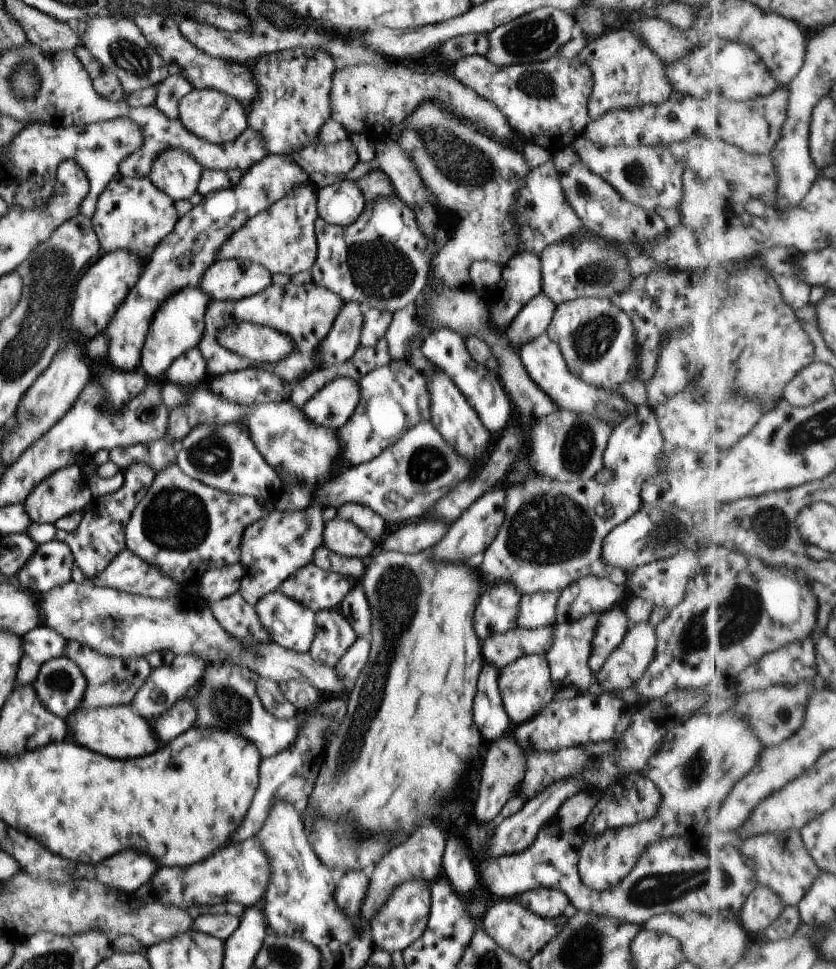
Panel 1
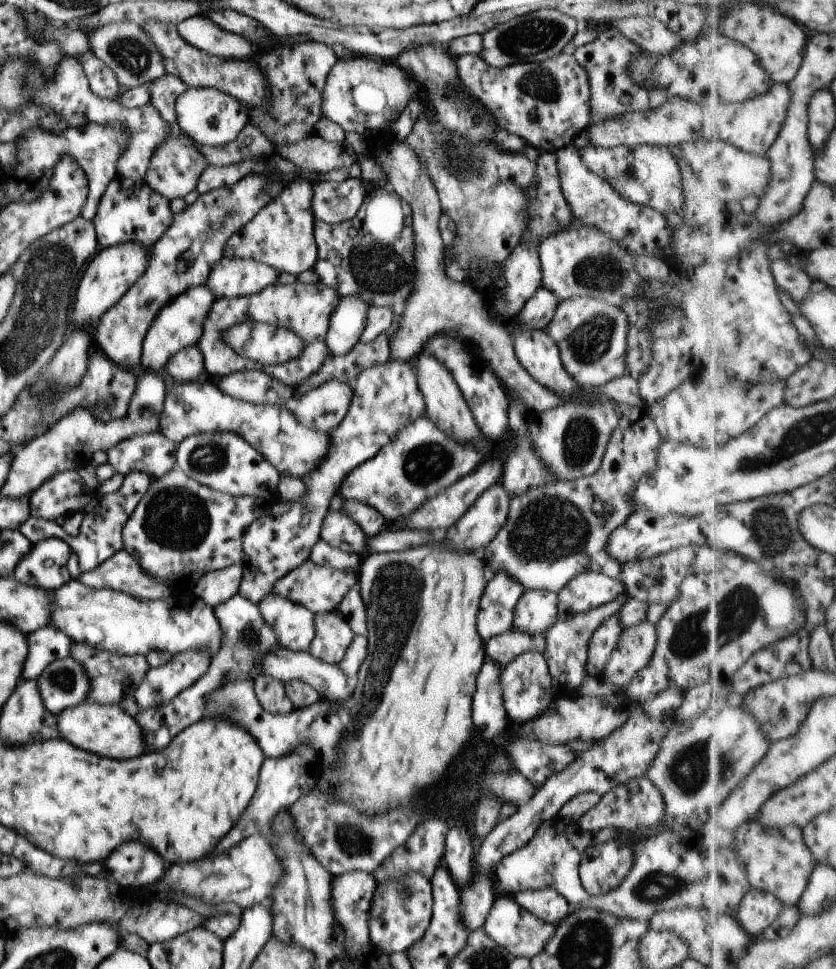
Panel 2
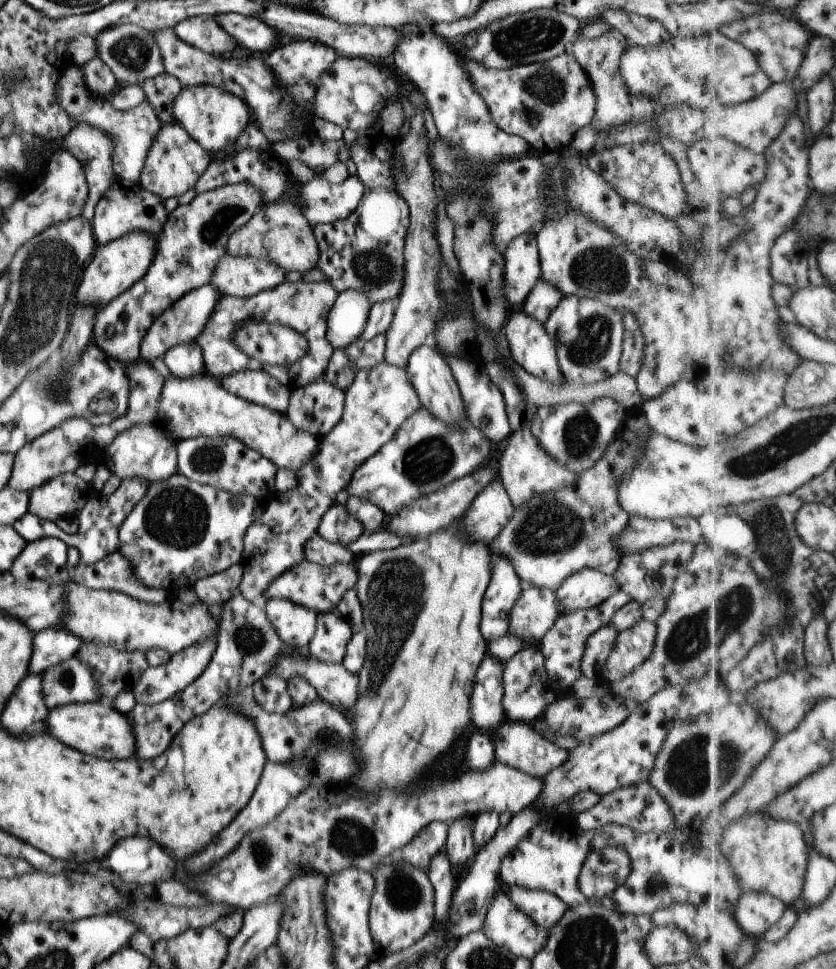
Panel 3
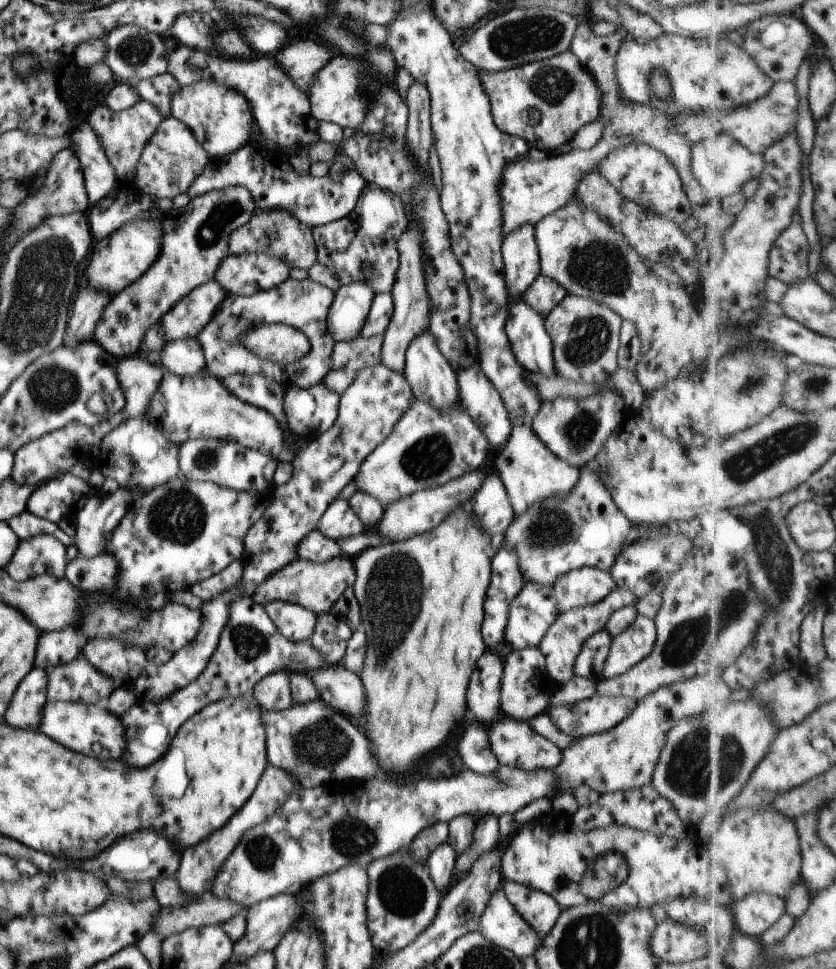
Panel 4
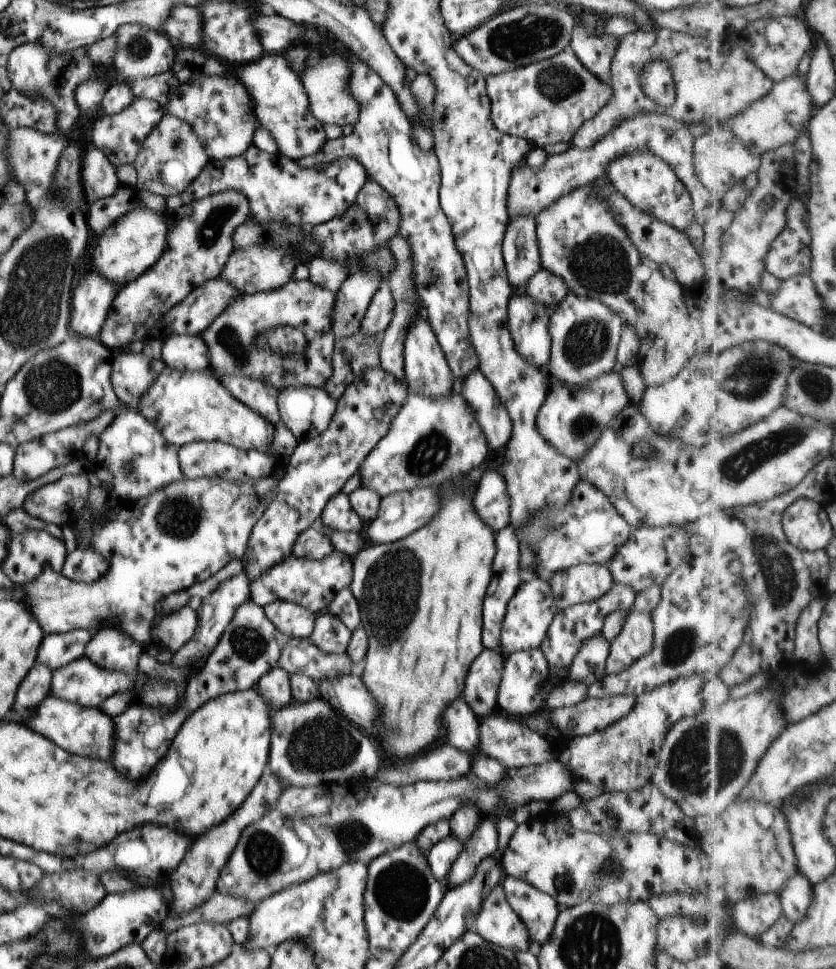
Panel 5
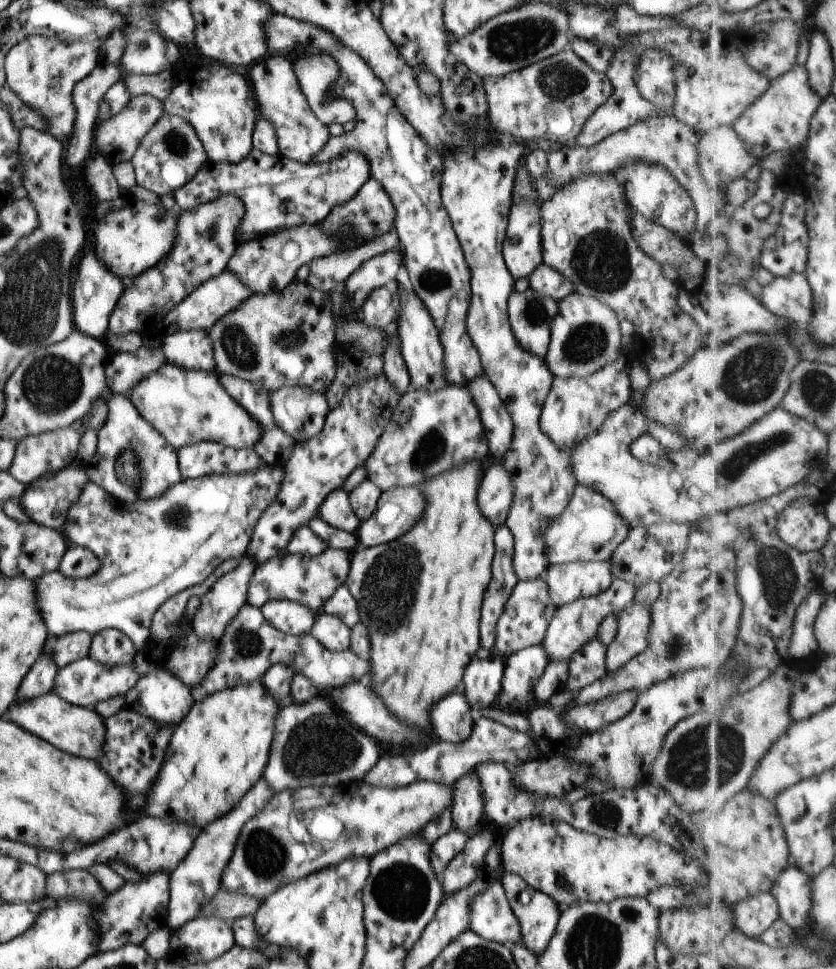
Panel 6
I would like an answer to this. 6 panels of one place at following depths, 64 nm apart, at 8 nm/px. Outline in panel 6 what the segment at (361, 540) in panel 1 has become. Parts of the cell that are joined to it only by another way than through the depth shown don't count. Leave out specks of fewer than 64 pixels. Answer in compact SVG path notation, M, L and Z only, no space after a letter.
M343 487L328 494L328 498L322 502L318 510L318 515L326 524L350 533L355 533L361 523L358 515L352 510L349 492Z

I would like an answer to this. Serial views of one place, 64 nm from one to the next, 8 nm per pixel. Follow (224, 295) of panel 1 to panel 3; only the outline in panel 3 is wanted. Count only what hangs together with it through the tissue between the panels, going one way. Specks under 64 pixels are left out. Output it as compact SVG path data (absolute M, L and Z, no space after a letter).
M224 255L215 266L210 284L221 295L249 297L286 281L287 272L267 260Z

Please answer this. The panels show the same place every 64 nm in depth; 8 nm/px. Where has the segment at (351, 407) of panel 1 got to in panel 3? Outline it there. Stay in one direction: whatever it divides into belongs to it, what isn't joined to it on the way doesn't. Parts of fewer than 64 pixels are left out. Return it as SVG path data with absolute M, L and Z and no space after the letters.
M323 378L291 391L286 416L300 430L321 439L342 418L345 391Z

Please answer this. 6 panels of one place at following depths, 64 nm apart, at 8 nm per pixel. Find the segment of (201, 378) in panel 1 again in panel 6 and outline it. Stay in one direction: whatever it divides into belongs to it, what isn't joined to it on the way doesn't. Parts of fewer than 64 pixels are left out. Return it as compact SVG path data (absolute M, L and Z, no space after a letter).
M181 330L162 334L161 351L174 366L188 370L212 372L214 368L213 340L208 331Z

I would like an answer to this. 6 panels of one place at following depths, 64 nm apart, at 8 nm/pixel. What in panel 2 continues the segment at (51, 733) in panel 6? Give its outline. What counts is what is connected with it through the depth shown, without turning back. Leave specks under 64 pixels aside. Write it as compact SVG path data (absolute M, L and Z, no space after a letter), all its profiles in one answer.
M84 701L72 708L62 710L56 715L58 734L72 746L78 746L80 750L106 756L108 758L134 758L144 752L146 744L145 735L142 734L142 726L136 722L134 715L124 710L120 705L103 705L100 702L90 704Z

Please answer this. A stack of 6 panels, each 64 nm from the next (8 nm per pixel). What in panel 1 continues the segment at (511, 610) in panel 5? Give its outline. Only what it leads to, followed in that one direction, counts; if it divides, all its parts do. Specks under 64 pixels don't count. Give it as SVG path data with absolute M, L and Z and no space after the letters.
M552 591L523 594L519 602L517 626L540 628L556 624L556 605L559 595Z

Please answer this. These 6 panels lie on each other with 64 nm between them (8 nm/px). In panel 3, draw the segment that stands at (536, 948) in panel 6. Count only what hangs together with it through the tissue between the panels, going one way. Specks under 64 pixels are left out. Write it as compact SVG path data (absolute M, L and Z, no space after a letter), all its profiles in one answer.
M509 886L506 893L518 910L530 916L544 930L549 931L568 910L568 906L556 894L544 890Z

